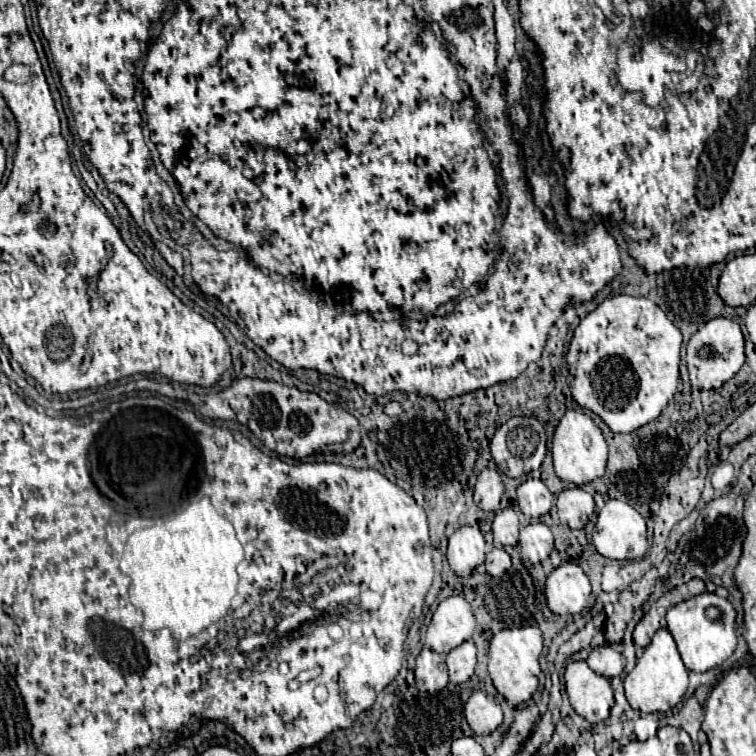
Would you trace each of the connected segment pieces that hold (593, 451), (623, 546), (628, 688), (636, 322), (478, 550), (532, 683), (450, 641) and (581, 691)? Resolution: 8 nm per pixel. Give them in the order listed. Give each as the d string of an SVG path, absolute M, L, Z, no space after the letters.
M567 410L563 414L563 418L559 420L555 434L553 434L551 452L553 452L555 474L567 484L583 486L583 484L593 482L605 474L607 454L609 454L607 442L603 438L603 432L599 430L599 426L583 410Z
M609 500L597 516L593 544L605 558L643 558L647 550L647 528L643 516L621 500Z
M667 628L655 632L651 644L637 660L635 668L625 676L625 696L629 704L641 712L667 712L675 708L687 692L687 668L677 652L675 640Z
M613 296L589 312L573 332L567 352L571 394L613 432L633 432L655 420L679 382L681 332L667 314L643 296Z
M461 526L449 536L447 560L457 576L469 576L485 562L485 538L479 526Z
M537 626L523 628L507 628L497 632L491 638L489 646L489 676L497 688L497 692L511 704L527 702L537 690L537 676L541 674L539 656L543 652L543 636Z
M461 596L445 598L427 628L425 644L439 654L449 654L453 648L471 640L475 632L475 616L471 604Z
M585 660L567 664L565 690L573 710L595 724L609 716L613 706L613 688L605 676L595 674Z

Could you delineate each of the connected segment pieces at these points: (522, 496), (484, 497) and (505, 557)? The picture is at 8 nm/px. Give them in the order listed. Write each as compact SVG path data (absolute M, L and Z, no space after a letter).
M527 478L517 486L517 504L527 518L539 518L551 510L555 496L539 478Z
M485 468L477 476L473 498L475 498L475 504L481 510L491 512L491 510L497 510L499 508L499 502L501 502L503 492L505 492L505 488L503 488L503 480L501 480L499 472L497 470L491 470L491 468Z
M493 548L487 554L487 574L491 576L503 576L511 568L511 556L503 548Z

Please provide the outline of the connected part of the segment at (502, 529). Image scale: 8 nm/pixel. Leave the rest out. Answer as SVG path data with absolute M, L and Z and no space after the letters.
M503 508L495 514L493 536L495 536L495 542L499 542L503 546L515 546L517 544L519 520L517 520L517 514L513 512L513 508Z

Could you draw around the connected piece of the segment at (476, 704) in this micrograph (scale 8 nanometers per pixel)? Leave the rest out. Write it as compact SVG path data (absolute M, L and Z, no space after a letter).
M477 690L469 696L469 700L465 702L465 718L467 724L471 726L471 730L477 736L485 736L491 734L493 730L497 730L503 722L503 712L501 712L501 704L491 700L485 692Z

